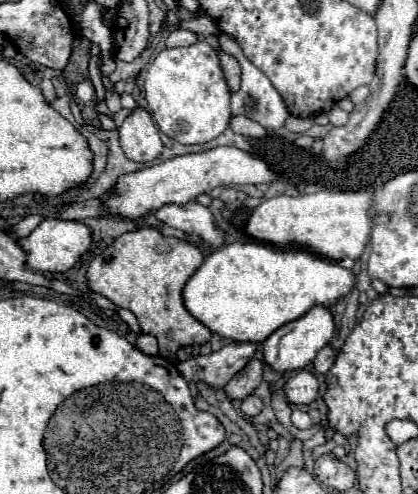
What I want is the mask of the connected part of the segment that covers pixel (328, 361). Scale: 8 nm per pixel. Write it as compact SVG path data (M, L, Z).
M331 345L323 347L323 349L317 353L315 361L313 361L315 371L317 371L317 373L327 373L327 371L333 367L335 359L337 359L337 351L335 351Z

